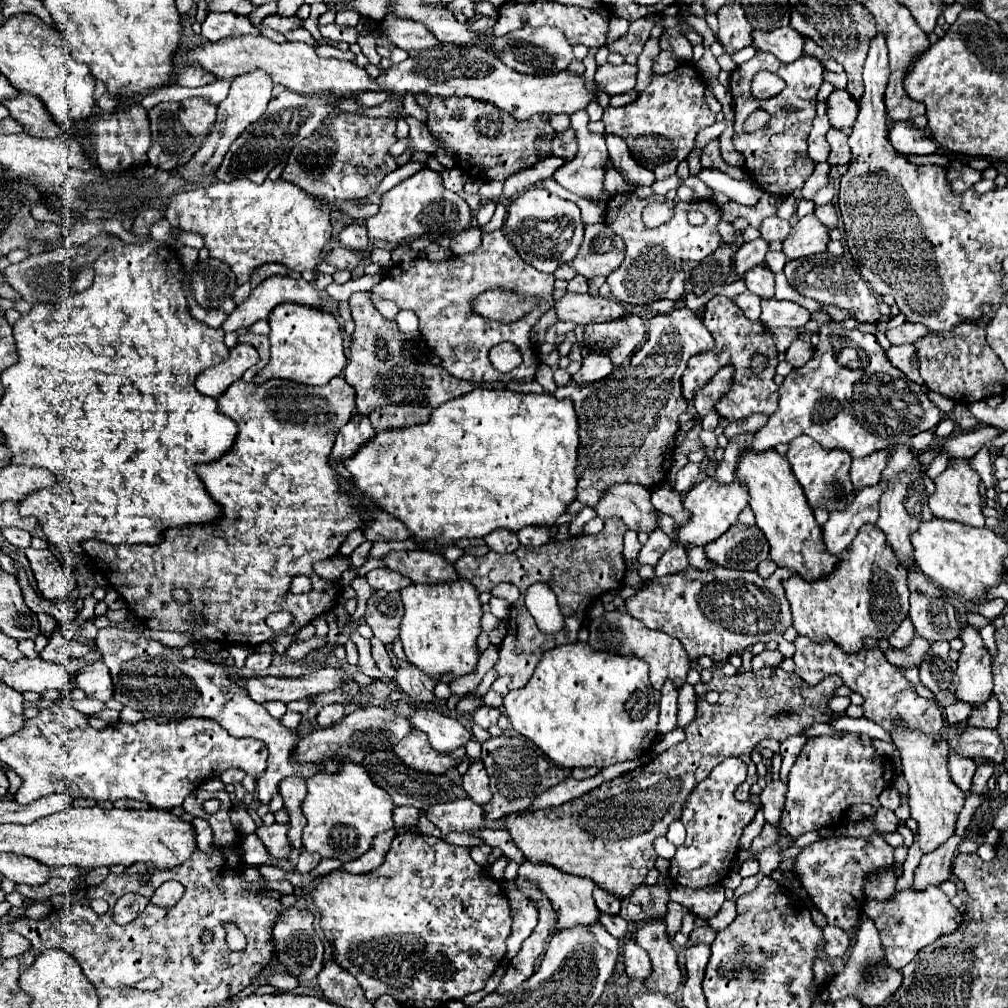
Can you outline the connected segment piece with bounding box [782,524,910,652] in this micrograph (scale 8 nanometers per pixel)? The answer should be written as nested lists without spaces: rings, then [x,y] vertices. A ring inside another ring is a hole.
[[[864,524],[842,554],[836,568],[818,580],[804,580],[792,574],[782,582],[792,610],[792,626],[798,634],[810,636],[814,642],[832,640],[846,652],[862,650],[864,638],[888,638],[908,612],[906,568],[894,558],[892,550],[884,546],[882,534],[874,524]]]

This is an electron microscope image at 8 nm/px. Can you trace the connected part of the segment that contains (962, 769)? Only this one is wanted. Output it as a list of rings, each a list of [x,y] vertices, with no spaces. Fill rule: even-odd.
[[[952,752],[952,754],[950,754],[948,772],[950,772],[952,782],[954,782],[962,792],[968,792],[968,790],[970,790],[974,770],[976,770],[976,764],[974,764],[972,758],[966,758],[966,756],[958,754],[958,752]]]

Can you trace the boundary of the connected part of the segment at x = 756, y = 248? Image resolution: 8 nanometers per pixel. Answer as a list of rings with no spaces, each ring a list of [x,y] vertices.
[[[758,238],[754,242],[742,244],[734,256],[734,264],[732,264],[732,274],[742,280],[744,272],[754,266],[754,264],[764,264],[764,256],[768,252],[768,242]]]

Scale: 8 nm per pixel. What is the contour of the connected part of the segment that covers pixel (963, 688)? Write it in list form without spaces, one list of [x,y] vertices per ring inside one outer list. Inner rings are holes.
[[[972,626],[962,628],[960,640],[964,648],[958,658],[958,690],[956,696],[962,702],[978,706],[992,694],[992,656],[988,654],[980,632]]]

